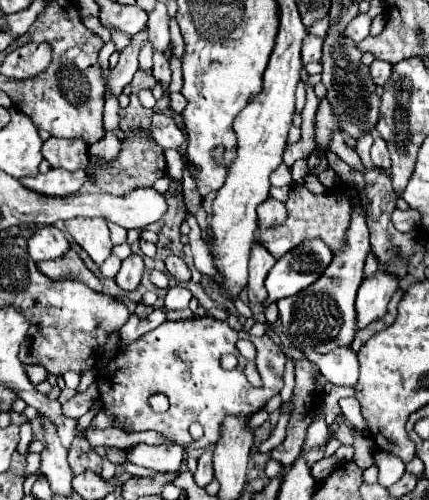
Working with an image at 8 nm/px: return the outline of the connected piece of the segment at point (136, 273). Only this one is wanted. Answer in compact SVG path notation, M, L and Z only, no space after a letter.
M132 254L122 262L122 268L116 276L116 284L126 292L134 292L142 280L142 274L144 274L144 262L140 256Z

